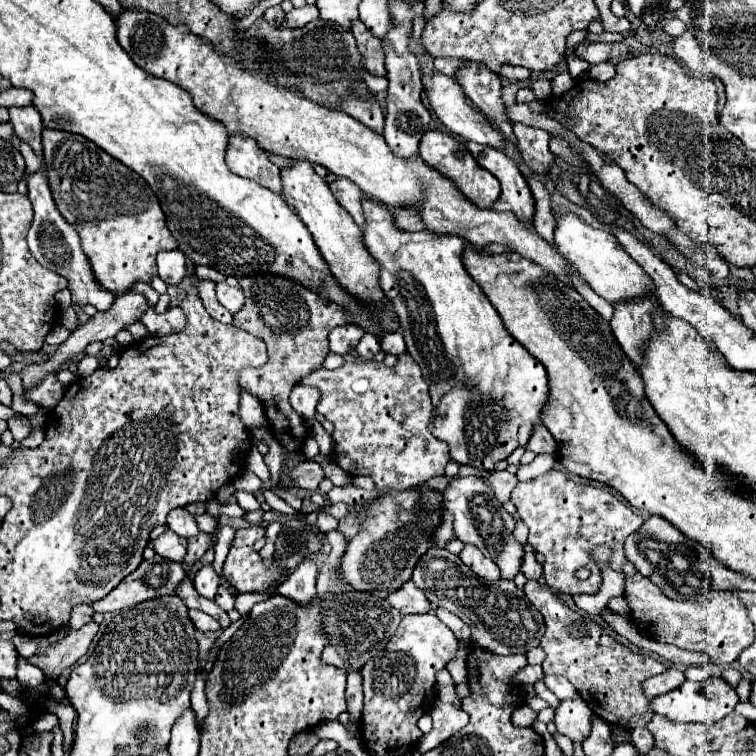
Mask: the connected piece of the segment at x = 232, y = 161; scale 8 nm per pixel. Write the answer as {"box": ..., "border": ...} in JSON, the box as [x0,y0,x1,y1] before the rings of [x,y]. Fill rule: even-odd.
{"box":[226,134,282,192],"border":[[[242,134],[230,136],[226,162],[230,170],[236,172],[238,176],[250,178],[272,192],[282,190],[280,176],[278,176],[280,168],[268,160],[266,152],[252,138],[246,138]]]}

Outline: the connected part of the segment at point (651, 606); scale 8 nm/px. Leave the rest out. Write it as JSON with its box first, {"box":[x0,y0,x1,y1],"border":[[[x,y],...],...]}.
{"box":[624,572,754,666],"border":[[[636,572],[632,580],[626,580],[624,598],[630,604],[634,626],[644,636],[684,650],[704,652],[716,666],[732,664],[738,654],[754,642],[754,624],[750,622],[744,604],[740,604],[740,598],[736,598],[736,592],[716,590],[714,598],[704,602],[670,600],[656,584]]]}

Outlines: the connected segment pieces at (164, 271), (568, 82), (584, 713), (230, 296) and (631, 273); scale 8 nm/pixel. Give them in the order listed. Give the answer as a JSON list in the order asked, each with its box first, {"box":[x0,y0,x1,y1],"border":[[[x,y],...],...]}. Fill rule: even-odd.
[{"box":[158,250,186,284],"border":[[[180,250],[158,252],[158,274],[166,284],[178,284],[186,274],[186,258]]]},{"box":[552,72,574,96],"border":[[[569,72],[561,73],[552,80],[552,94],[560,96],[574,86],[574,79]]]},{"box":[556,698,592,742],"border":[[[582,698],[564,700],[556,708],[556,730],[568,736],[572,742],[584,742],[584,738],[588,738],[588,732],[592,730],[590,716],[592,710],[586,706]]]},{"box":[216,282,244,314],"border":[[[218,282],[216,284],[216,296],[218,296],[218,302],[230,314],[236,314],[238,310],[244,308],[244,292],[240,288],[232,288],[226,282]]]},{"box":[554,208,654,304],"border":[[[554,208],[554,216],[556,216],[556,226],[554,226],[554,246],[556,246],[556,250],[558,250],[564,258],[568,258],[568,262],[580,272],[580,276],[588,282],[588,286],[590,286],[596,294],[600,294],[606,302],[612,302],[612,304],[614,304],[614,302],[620,302],[620,300],[626,300],[626,298],[636,298],[638,294],[644,296],[644,292],[648,292],[648,290],[652,290],[652,294],[654,294],[652,280],[650,280],[650,278],[646,276],[646,272],[624,252],[624,248],[618,244],[618,240],[616,240],[610,232],[586,224],[578,214],[568,212],[566,208]]]}]

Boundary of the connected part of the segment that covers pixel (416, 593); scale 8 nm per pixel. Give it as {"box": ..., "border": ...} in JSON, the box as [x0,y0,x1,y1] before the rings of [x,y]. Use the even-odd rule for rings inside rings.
{"box":[388,582,430,614],"border":[[[406,582],[402,588],[392,592],[388,598],[388,604],[396,608],[400,614],[422,614],[430,610],[430,602],[424,596],[422,590],[414,586],[414,582]]]}

